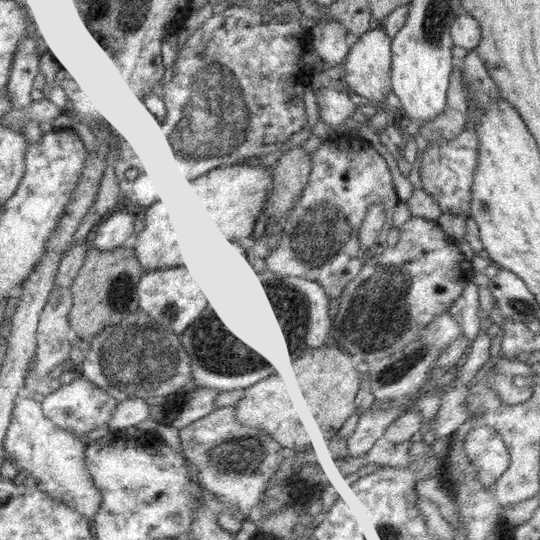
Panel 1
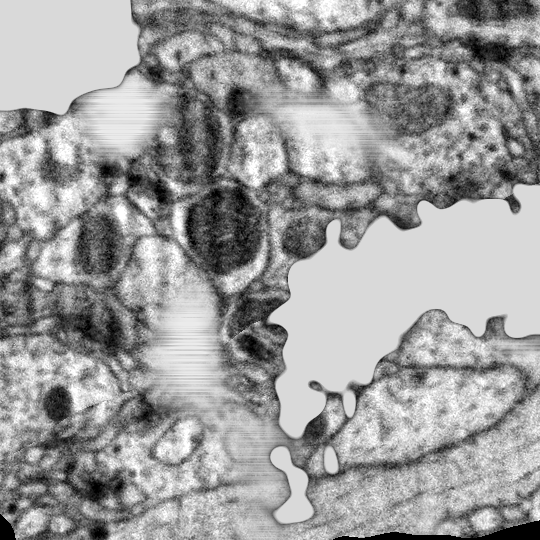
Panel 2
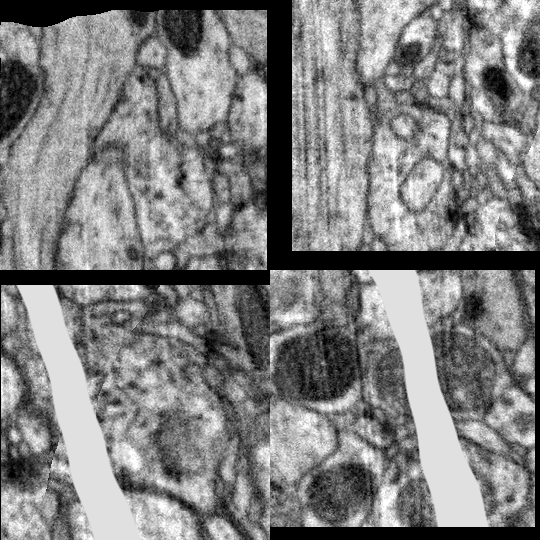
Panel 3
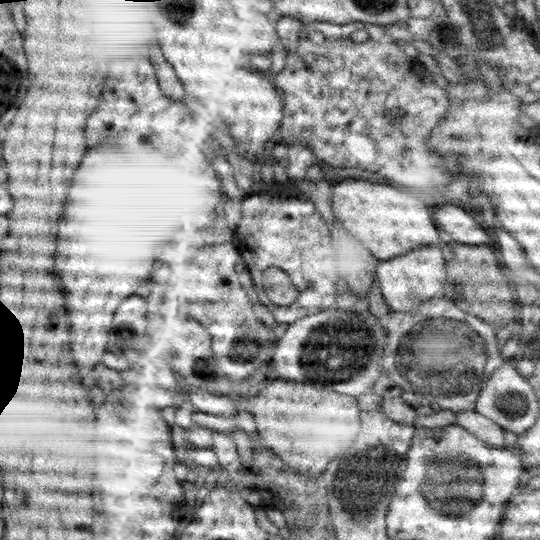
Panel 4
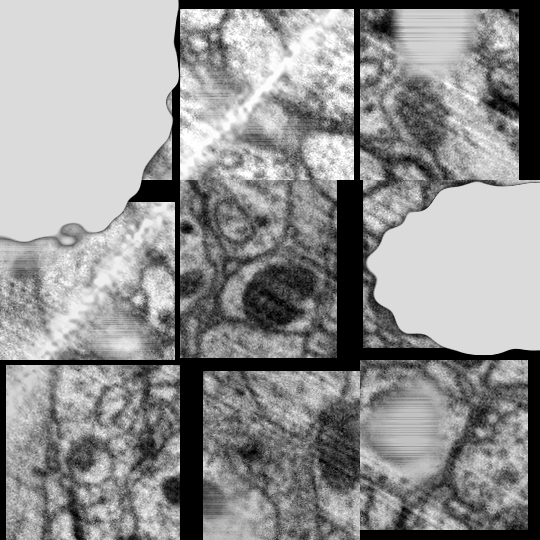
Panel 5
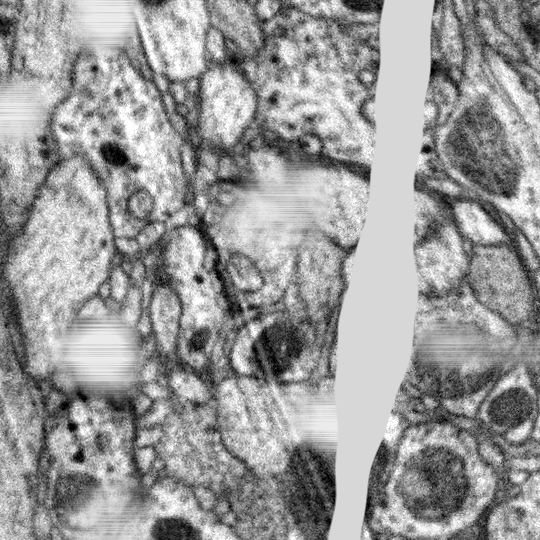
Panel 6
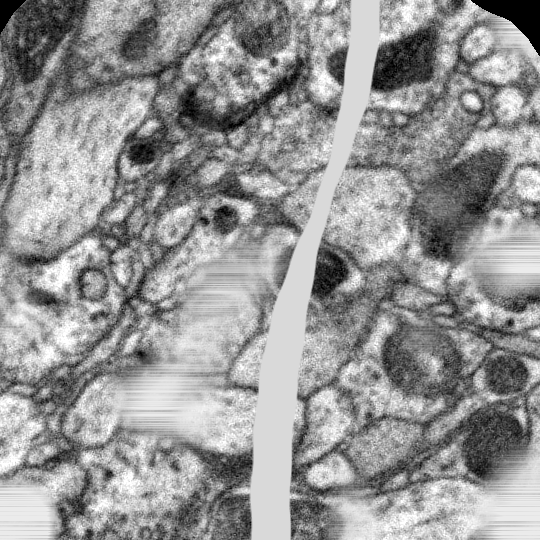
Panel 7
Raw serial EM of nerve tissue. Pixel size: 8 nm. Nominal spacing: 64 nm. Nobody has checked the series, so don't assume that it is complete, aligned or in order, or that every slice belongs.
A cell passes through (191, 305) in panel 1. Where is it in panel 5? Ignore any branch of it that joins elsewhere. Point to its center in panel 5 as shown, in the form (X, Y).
(392, 209)

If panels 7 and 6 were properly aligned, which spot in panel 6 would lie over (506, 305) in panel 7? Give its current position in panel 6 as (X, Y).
(450, 454)

